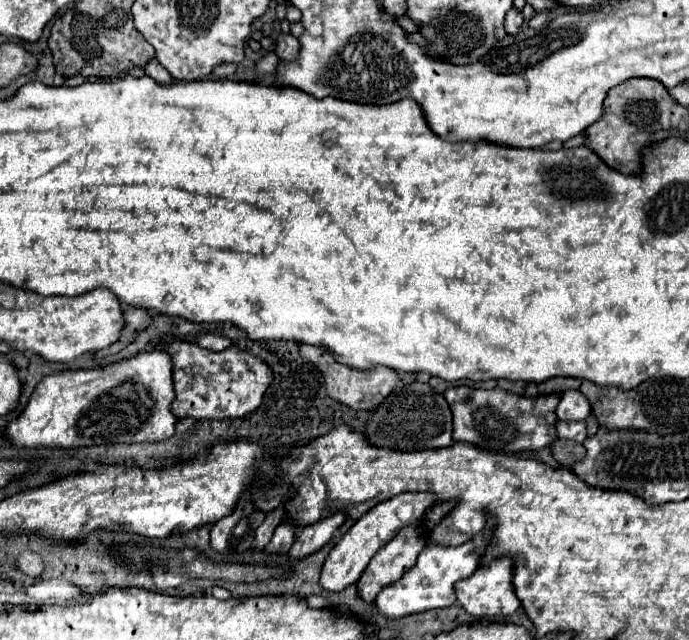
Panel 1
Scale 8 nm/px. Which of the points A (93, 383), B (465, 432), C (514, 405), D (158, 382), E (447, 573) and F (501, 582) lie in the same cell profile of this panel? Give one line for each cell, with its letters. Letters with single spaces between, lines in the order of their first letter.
A D
B C
E
F

